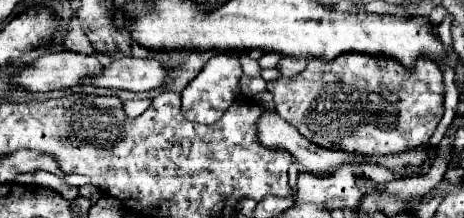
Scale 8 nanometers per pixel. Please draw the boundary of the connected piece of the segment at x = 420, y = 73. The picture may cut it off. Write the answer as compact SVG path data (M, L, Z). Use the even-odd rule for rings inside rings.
M346 51L332 61L308 59L308 65L302 73L290 79L280 77L268 83L268 91L274 95L280 117L288 119L288 123L292 123L310 143L326 149L344 149L364 155L388 155L416 147L416 143L428 143L444 115L444 73L440 65L432 63L428 57L416 59L412 69L402 67L392 57L358 51ZM368 61L376 63L376 69L368 69Z

